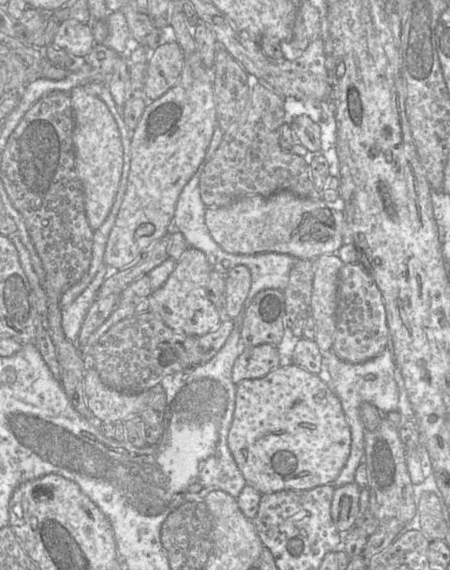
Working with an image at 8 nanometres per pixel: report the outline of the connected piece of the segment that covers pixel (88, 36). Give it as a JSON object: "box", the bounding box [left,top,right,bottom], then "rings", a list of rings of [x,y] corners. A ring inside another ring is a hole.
{"box":[53,20,95,57],"rings":[[[75,20],[63,21],[54,36],[53,44],[68,54],[85,57],[95,45],[91,24]]]}

